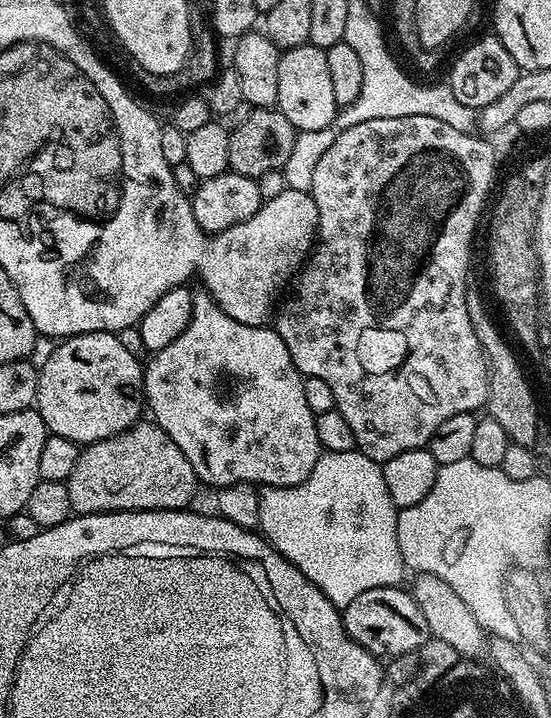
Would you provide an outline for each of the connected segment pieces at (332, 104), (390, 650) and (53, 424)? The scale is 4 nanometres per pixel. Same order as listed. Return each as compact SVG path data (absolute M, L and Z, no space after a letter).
M303 44L297 48L281 51L278 62L278 98L275 107L300 132L322 131L332 128L336 119L338 105L334 98L334 81L330 79L330 66L326 62L327 51Z
M387 584L374 590L366 590L354 598L354 602L343 605L344 628L368 652L377 658L395 658L422 646L430 638L426 614L412 597L411 591Z
M83 332L80 336L70 336L57 343L60 345L49 354L48 361L39 365L35 407L51 435L70 438L75 444L87 446L127 432L141 419L140 408L142 412L146 404L144 368L120 339L115 332Z

